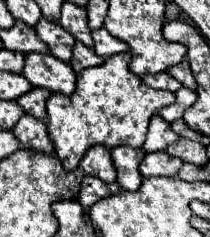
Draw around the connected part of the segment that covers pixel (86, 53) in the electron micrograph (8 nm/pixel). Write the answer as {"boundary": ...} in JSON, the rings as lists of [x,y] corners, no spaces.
{"boundary":[[[75,42],[75,46],[73,46],[73,58],[71,58],[69,64],[71,64],[71,68],[79,74],[79,72],[85,70],[85,68],[93,68],[93,66],[103,64],[103,58],[97,56],[97,54],[93,52],[93,48],[87,48],[87,46],[83,46],[81,42]]]}

